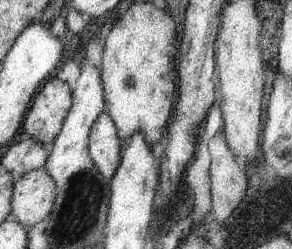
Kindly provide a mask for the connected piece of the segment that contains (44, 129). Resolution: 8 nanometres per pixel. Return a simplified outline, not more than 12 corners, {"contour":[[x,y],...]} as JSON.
{"contour":[[46,80],[25,115],[25,132],[50,146],[62,131],[71,89]]}

